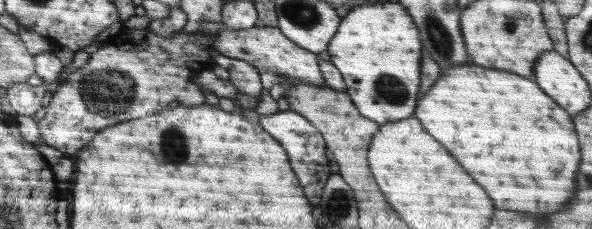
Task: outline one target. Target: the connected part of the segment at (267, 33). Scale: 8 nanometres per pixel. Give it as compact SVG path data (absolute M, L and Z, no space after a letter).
M255 25L249 29L221 28L217 32L214 49L225 57L246 61L256 67L263 88L269 89L277 83L296 83L296 81L310 83L317 87L327 86L318 62L320 55L299 47L294 41L287 39L278 27L258 28Z

